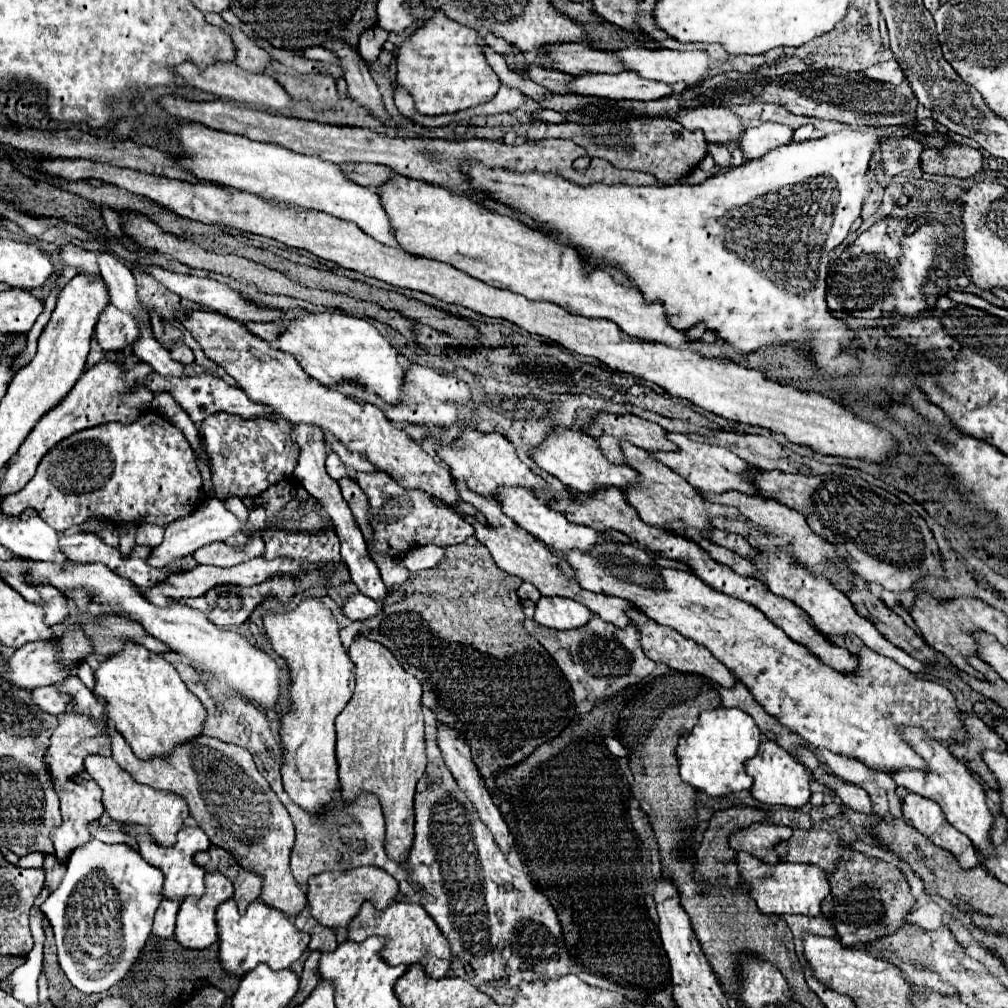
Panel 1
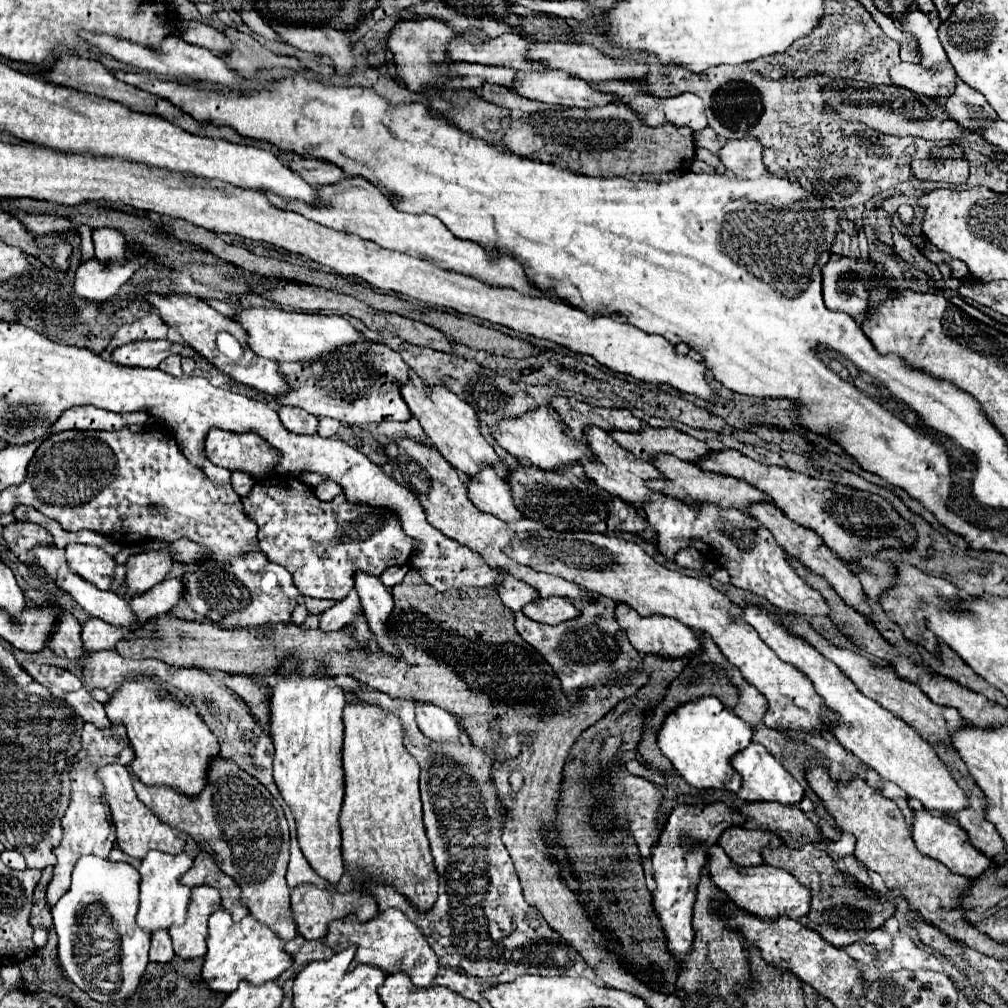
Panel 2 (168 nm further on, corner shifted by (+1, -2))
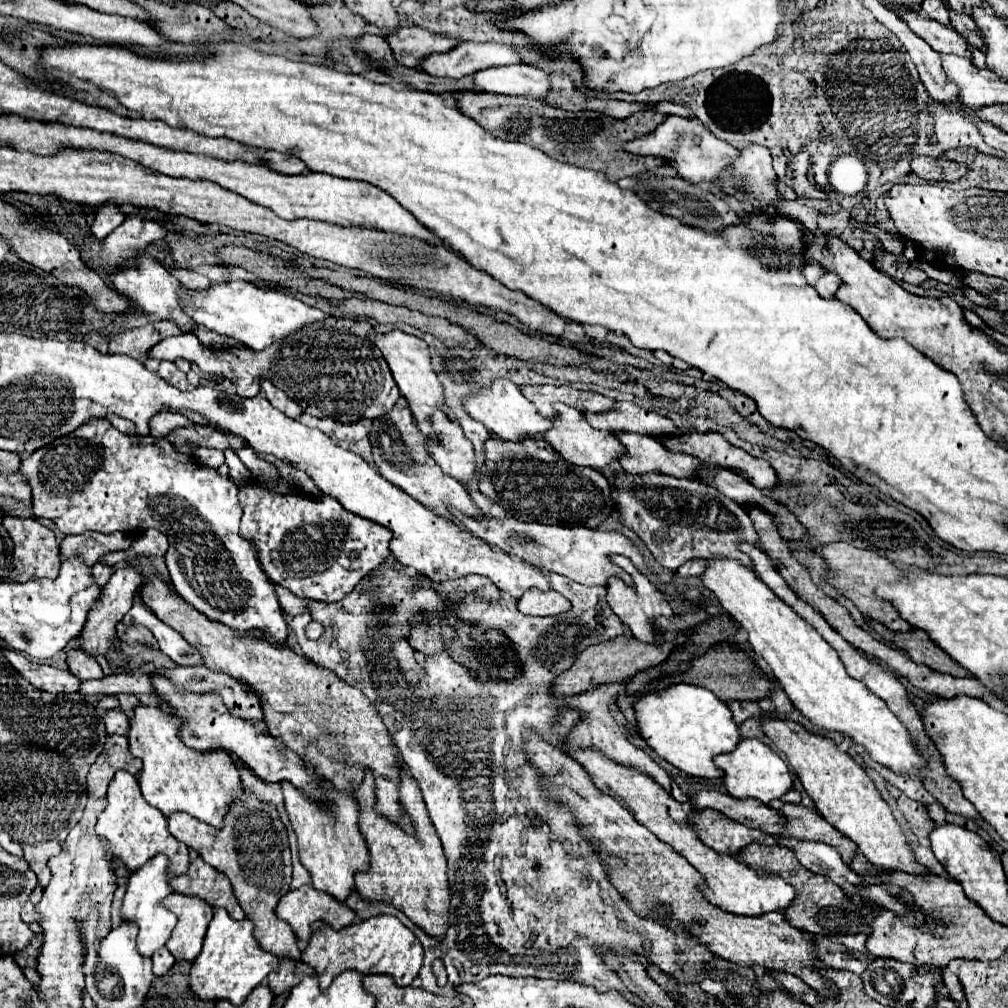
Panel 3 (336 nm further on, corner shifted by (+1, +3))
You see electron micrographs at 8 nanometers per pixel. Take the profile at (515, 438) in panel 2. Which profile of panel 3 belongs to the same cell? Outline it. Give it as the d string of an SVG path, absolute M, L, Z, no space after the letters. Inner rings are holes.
M508 379L494 381L490 389L482 389L476 395L468 397L464 405L466 405L466 411L472 415L472 419L480 421L488 431L492 431L496 437L504 441L520 443L526 437L542 437L552 427L552 419L542 417L536 405L522 395L520 387Z

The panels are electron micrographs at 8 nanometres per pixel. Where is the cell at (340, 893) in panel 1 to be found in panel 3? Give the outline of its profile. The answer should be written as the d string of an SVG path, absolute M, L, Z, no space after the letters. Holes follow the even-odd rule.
M312 885L288 891L276 905L276 915L284 919L296 933L298 939L308 941L312 937L312 923L326 921L334 929L342 929L356 921L356 913L328 893L316 891Z

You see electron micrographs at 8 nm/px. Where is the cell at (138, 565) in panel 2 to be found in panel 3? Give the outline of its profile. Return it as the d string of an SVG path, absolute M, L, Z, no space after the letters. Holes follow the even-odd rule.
M120 567L112 573L110 581L104 585L104 591L98 599L98 605L94 609L90 609L90 617L86 619L86 625L82 629L82 641L78 643L80 647L86 647L90 655L104 655L108 651L108 647L112 645L112 639L116 635L116 625L120 621L120 617L124 617L130 611L130 605L134 603L134 595L138 593L138 589L142 587L144 577L142 573L138 573L134 567Z

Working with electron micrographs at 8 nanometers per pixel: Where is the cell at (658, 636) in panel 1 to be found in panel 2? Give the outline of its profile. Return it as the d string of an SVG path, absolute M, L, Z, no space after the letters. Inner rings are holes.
M616 604L614 610L614 618L616 622L622 626L622 630L628 634L628 640L632 642L632 646L638 652L644 654L658 654L662 658L684 658L684 656L702 656L704 650L698 642L698 638L692 634L692 630L688 626L682 626L682 622L674 620L674 618L662 618L662 616L650 616L650 618L642 618L638 616L638 612L626 604Z

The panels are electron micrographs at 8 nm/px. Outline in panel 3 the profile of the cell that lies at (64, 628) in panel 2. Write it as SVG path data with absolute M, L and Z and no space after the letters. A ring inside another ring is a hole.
M68 649L66 651L66 663L70 673L74 673L80 681L88 681L88 679L102 679L102 667L98 665L98 661L88 655L84 649Z

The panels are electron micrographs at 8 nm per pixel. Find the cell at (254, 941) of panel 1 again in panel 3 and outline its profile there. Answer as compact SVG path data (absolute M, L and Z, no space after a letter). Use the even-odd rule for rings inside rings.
M216 909L204 937L204 949L194 959L194 965L190 969L190 987L200 999L228 999L232 1001L232 1005L238 1005L256 985L266 979L270 971L278 969L278 963L280 959L276 955L266 953L258 945L252 921L236 921L226 913L226 909Z

